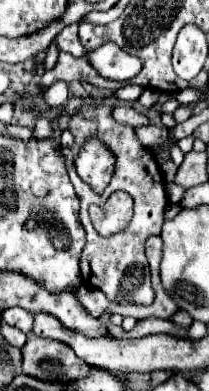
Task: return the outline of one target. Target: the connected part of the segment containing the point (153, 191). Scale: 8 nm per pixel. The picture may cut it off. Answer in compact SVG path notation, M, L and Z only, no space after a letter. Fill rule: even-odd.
M90 104L78 106L68 122L68 130L74 136L74 145L72 148L62 147L62 156L64 156L64 164L68 170L70 182L82 202L80 220L82 220L82 226L86 230L86 238L88 238L80 258L81 277L83 280L88 280L85 282L90 286L102 290L110 300L150 304L154 300L154 290L150 286L150 266L148 266L148 260L144 254L144 244L146 244L148 236L160 234L162 224L164 224L164 210L168 206L168 198L166 198L166 190L164 190L164 178L162 178L162 172L158 170L154 154L140 144L136 130L132 126L118 124L112 118L112 110L114 110L114 106L90 106ZM88 138L102 140L106 146L110 146L110 150L114 150L116 160L118 160L118 168L116 168L112 182L109 182L100 195L90 192L90 188L86 188L86 184L82 184L74 166L73 160ZM116 191L128 192L132 196L134 216L122 232L118 232L110 238L100 238L98 232L92 228L88 206L104 204L109 195Z

